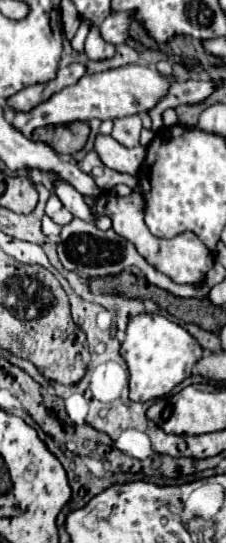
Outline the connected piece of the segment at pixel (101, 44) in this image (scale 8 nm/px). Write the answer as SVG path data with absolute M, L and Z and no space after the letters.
M91 27L91 33L85 41L85 55L91 61L103 61L103 59L111 59L115 55L115 47L111 43L105 43L97 31L97 27Z

